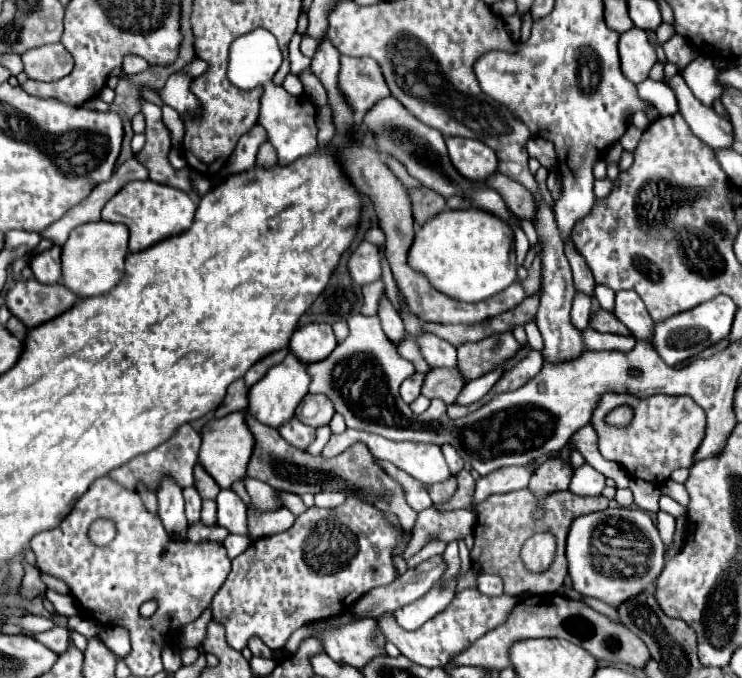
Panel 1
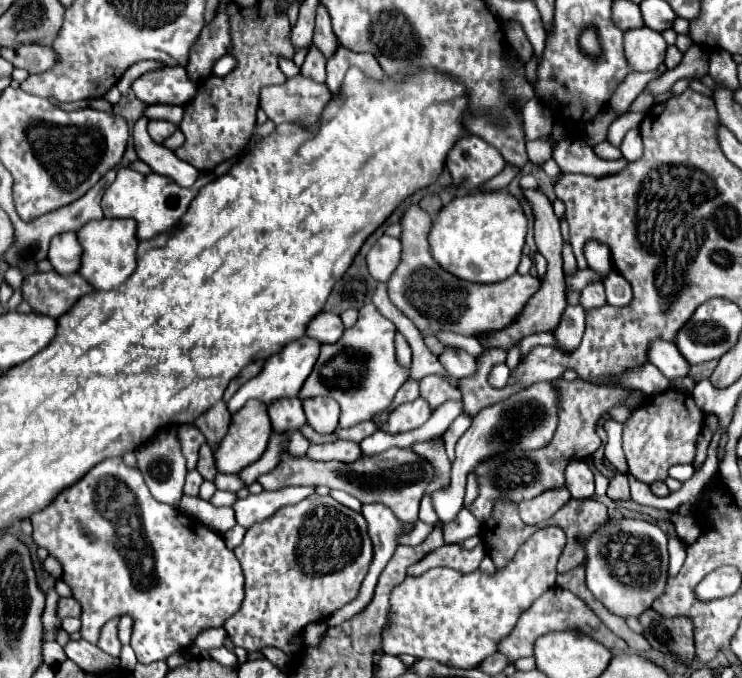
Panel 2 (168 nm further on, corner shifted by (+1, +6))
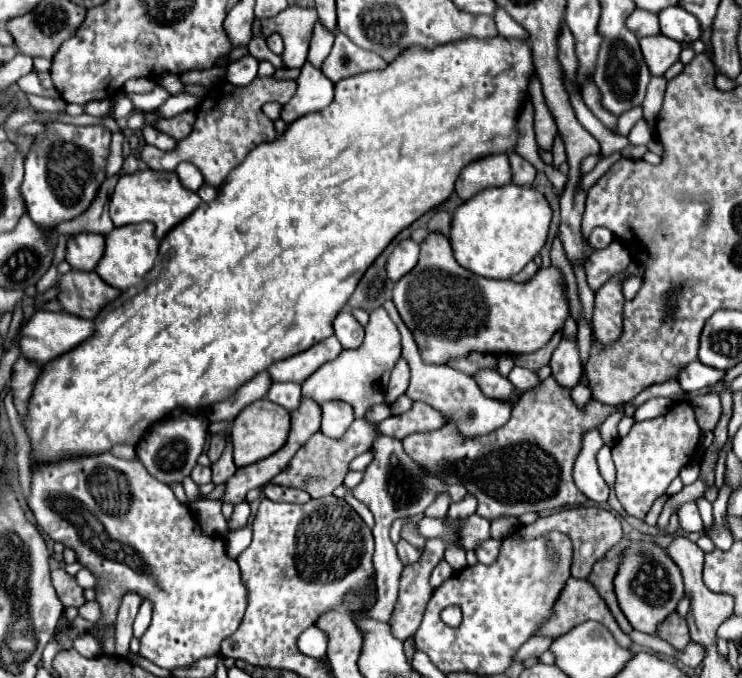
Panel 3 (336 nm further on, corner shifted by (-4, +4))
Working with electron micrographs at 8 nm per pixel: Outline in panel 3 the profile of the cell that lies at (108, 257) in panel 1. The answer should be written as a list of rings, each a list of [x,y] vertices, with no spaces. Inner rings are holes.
[[[141,222],[141,224],[129,224],[129,226],[121,226],[111,230],[105,236],[105,254],[101,258],[101,262],[97,264],[95,272],[111,286],[119,288],[119,290],[127,290],[135,284],[139,284],[145,274],[153,268],[155,258],[159,252],[159,240],[155,238],[155,228],[149,222]]]

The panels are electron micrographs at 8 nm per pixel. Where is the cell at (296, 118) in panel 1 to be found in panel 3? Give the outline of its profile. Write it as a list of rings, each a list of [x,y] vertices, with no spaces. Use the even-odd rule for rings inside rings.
[[[305,62],[301,66],[301,74],[295,82],[297,82],[297,92],[283,106],[281,112],[281,118],[287,124],[309,112],[325,108],[333,100],[333,82],[319,68],[311,66],[311,62]]]

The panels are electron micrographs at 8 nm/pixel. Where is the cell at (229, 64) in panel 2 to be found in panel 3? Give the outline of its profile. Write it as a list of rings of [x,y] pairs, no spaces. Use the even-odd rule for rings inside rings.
[[[247,54],[237,62],[231,62],[227,68],[227,82],[233,86],[247,86],[257,76],[257,60]]]

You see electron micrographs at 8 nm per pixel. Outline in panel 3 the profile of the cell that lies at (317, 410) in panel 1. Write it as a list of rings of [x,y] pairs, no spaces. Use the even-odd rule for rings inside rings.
[[[325,402],[321,404],[323,410],[323,424],[321,424],[321,432],[329,438],[341,438],[349,424],[355,420],[353,416],[353,408],[349,408],[349,404],[345,402]]]

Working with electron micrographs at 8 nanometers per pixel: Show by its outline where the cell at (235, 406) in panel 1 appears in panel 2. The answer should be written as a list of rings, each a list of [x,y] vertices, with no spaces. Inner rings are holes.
[[[224,400],[216,402],[208,412],[204,412],[200,418],[196,418],[194,422],[200,432],[206,436],[210,446],[216,446],[220,442],[220,438],[226,434],[228,424],[230,424],[230,412]]]

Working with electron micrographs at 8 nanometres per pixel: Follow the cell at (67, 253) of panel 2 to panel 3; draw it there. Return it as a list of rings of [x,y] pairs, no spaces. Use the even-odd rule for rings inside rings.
[[[81,232],[69,240],[65,260],[71,264],[73,270],[93,271],[105,252],[103,242],[105,242],[103,234]]]

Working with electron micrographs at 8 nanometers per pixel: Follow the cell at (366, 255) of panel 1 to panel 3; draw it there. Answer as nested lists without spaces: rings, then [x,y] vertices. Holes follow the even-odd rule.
[[[403,240],[387,260],[387,276],[397,282],[401,276],[411,272],[419,260],[419,244],[415,240]]]

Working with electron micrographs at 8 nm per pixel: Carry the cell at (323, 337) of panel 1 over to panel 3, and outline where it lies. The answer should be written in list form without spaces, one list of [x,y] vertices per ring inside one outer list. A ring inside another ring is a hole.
[[[343,310],[335,318],[333,326],[335,326],[335,336],[339,338],[343,348],[357,348],[363,342],[365,328],[353,318],[353,314],[349,310]]]

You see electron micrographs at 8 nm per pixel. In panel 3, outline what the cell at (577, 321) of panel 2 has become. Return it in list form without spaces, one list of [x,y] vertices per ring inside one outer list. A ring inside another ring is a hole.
[[[561,340],[551,358],[551,376],[565,390],[573,390],[581,378],[581,362],[579,348],[571,340]]]

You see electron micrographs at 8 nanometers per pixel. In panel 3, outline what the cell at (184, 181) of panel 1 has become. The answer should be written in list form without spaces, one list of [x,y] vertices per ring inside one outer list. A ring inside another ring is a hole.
[[[185,110],[173,118],[167,118],[167,120],[161,120],[155,128],[169,134],[171,138],[175,140],[183,140],[191,130],[193,130],[193,124],[195,124],[195,112],[193,110]]]

